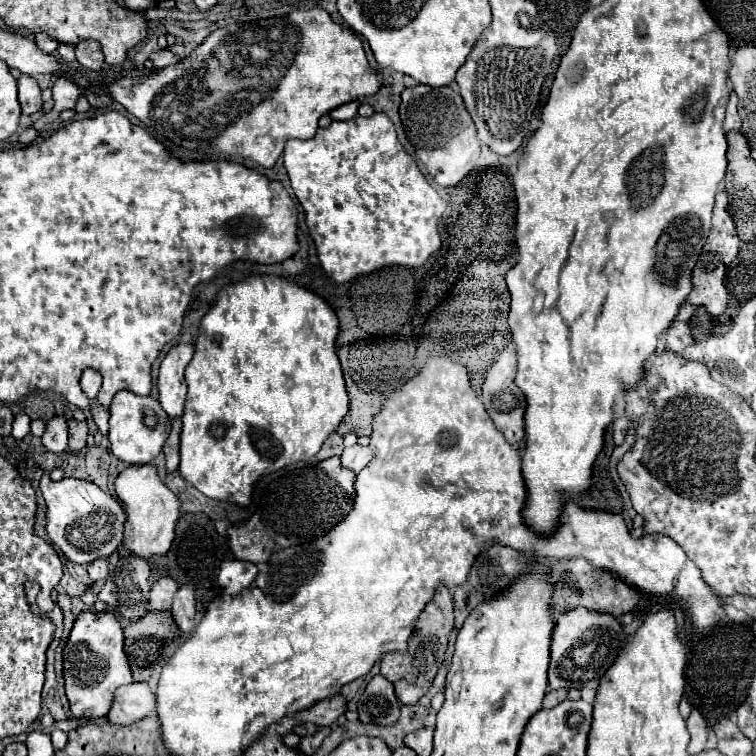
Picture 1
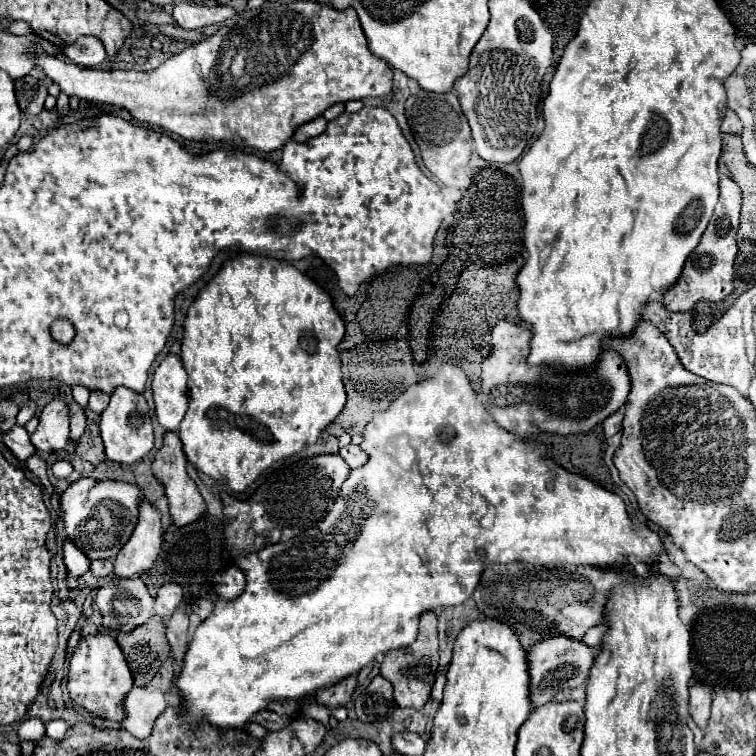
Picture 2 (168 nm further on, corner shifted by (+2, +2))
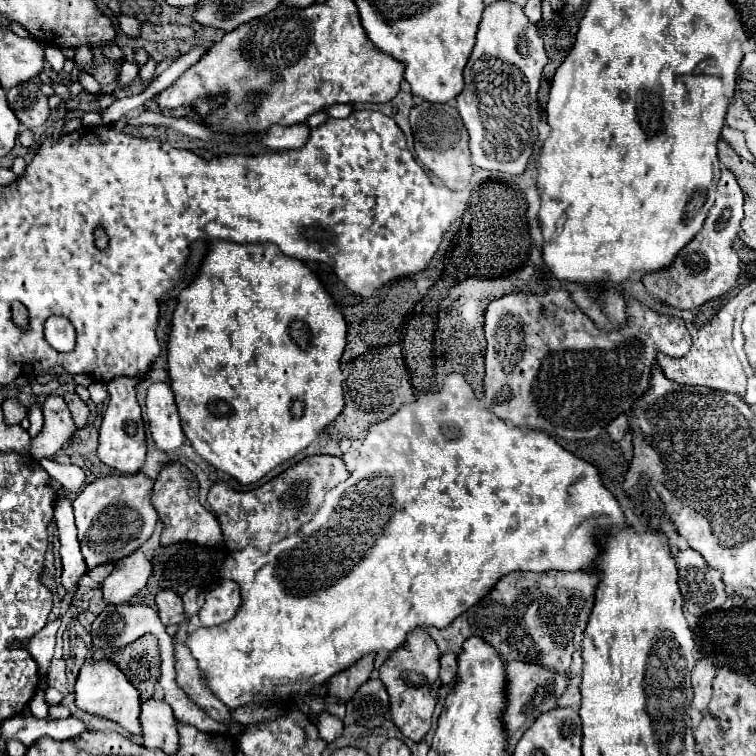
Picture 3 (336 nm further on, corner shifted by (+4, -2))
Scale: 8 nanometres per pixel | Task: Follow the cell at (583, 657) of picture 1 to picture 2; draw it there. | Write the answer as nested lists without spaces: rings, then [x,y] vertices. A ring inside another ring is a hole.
[[[555,637],[553,641],[541,641],[527,651],[529,665],[529,699],[534,708],[555,699],[559,689],[583,687],[589,681],[589,669],[593,665],[595,651],[581,641],[567,641],[567,637]]]

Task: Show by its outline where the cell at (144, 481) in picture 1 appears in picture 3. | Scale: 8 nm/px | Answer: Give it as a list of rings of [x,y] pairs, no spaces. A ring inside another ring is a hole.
[[[143,549],[133,551],[131,557],[117,561],[113,573],[103,581],[103,599],[107,603],[127,603],[147,585],[151,571],[153,563],[145,557]]]

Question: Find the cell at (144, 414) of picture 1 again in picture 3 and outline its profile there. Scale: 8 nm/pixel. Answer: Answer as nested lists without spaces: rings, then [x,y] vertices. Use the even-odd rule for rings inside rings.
[[[117,377],[107,383],[107,391],[111,399],[103,413],[103,421],[99,429],[97,457],[113,469],[119,469],[123,473],[135,473],[145,463],[145,453],[147,453],[147,437],[145,437],[141,407],[135,399],[135,381],[129,377]]]

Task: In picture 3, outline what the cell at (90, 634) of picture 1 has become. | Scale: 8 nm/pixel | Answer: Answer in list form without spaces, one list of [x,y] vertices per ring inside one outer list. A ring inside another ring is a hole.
[[[89,659],[83,663],[77,683],[75,683],[75,705],[81,711],[105,717],[109,721],[119,723],[133,735],[141,735],[139,727],[139,691],[129,683],[129,679],[121,673],[121,669],[109,659]]]

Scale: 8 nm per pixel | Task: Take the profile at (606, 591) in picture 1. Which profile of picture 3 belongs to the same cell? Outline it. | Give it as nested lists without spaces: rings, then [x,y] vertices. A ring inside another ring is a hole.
[[[513,571],[501,577],[495,587],[477,601],[469,611],[469,625],[473,633],[487,643],[491,643],[503,657],[503,661],[523,661],[523,663],[537,663],[553,671],[567,671],[571,665],[573,651],[581,645],[583,631],[587,627],[587,619],[595,605],[595,585],[599,577],[587,571],[545,571],[545,573],[531,573],[531,571]]]

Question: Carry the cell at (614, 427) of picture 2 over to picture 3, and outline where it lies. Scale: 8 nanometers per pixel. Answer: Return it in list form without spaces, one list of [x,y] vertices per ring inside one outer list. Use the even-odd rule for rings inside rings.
[[[619,415],[617,419],[613,419],[609,425],[607,425],[607,433],[613,441],[621,441],[623,435],[627,433],[629,425],[627,425],[627,417],[625,415]]]

